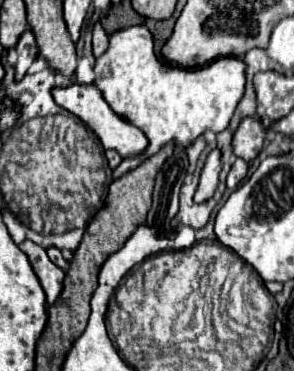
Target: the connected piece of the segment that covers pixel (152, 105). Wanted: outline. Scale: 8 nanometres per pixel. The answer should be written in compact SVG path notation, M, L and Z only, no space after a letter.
M132 26L114 32L108 50L96 60L94 84L118 116L138 126L148 136L150 146L144 154L122 160L122 164L112 172L112 178L120 178L138 168L142 160L156 154L168 142L186 148L208 130L214 134L226 130L244 94L244 70L244 62L232 56L218 58L196 70L170 66L160 62L152 52L152 34L146 26Z

